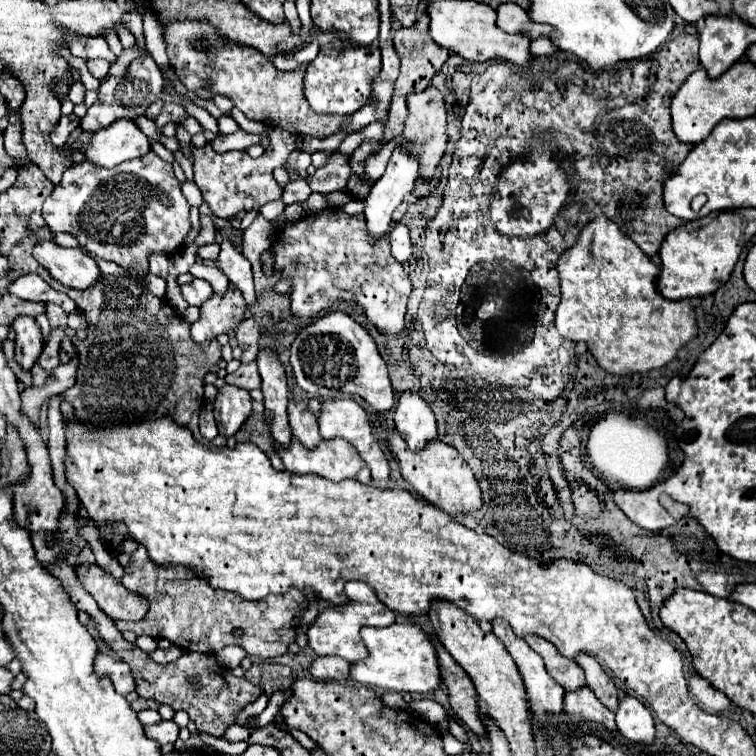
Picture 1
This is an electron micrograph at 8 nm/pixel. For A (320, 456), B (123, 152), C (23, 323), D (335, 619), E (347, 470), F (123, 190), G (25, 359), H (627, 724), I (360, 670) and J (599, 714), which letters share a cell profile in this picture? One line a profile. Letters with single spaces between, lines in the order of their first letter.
A E
B
C G
D
F
H
I
J

